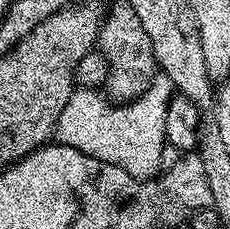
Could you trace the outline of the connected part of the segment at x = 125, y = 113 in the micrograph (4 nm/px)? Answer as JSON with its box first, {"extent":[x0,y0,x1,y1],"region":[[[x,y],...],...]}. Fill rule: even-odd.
{"extent":[54,73,174,179],"region":[[[161,73],[155,74],[150,87],[141,97],[129,103],[115,105],[98,89],[76,89],[72,97],[68,97],[64,113],[60,113],[54,139],[63,147],[83,151],[85,155],[96,157],[108,165],[116,165],[132,177],[149,179],[159,174],[163,166],[162,154],[168,151],[165,118],[174,94],[174,82]]]}

